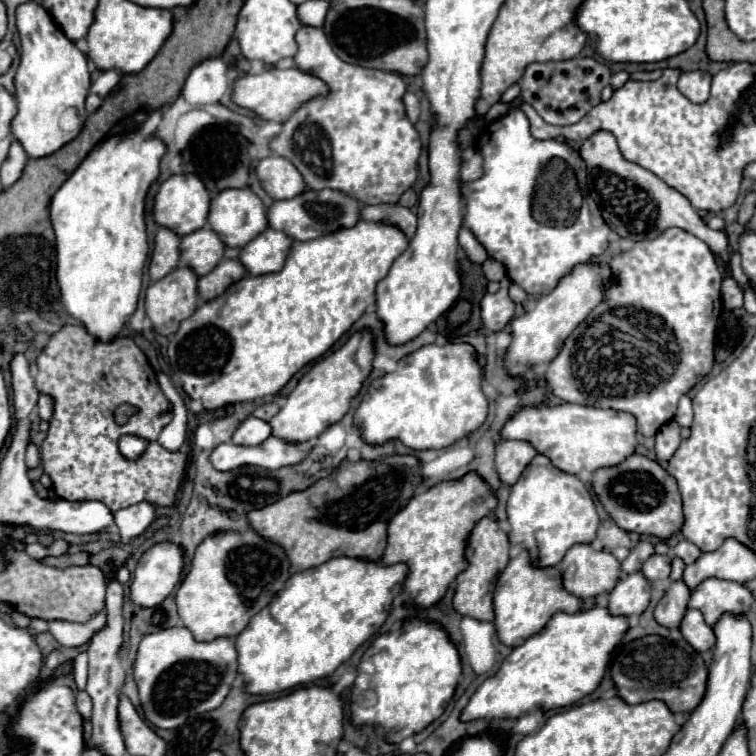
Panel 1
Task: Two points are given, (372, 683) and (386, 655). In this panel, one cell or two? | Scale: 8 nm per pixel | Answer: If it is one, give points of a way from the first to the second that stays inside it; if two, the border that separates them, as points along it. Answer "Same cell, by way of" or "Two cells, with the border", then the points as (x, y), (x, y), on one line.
Same cell, by way of (388, 671)

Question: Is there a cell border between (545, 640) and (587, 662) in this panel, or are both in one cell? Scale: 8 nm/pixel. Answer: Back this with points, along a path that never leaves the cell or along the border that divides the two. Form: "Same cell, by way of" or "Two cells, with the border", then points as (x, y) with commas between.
Same cell, by way of (578, 643)

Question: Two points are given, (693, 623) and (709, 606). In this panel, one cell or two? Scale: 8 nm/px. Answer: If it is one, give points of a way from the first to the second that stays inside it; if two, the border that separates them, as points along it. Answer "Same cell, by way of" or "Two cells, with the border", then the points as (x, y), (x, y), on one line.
Two cells, with the border (689, 609), (700, 610), (700, 612), (704, 614), (704, 618), (706, 619), (707, 625), (714, 627)

